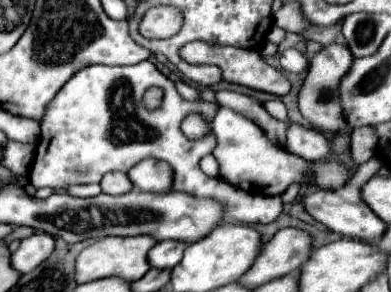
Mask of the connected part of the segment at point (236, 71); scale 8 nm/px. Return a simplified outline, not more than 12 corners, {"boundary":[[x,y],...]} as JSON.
{"boundary":[[192,41],[180,49],[188,63],[220,67],[222,81],[272,95],[288,79],[246,49]]}

